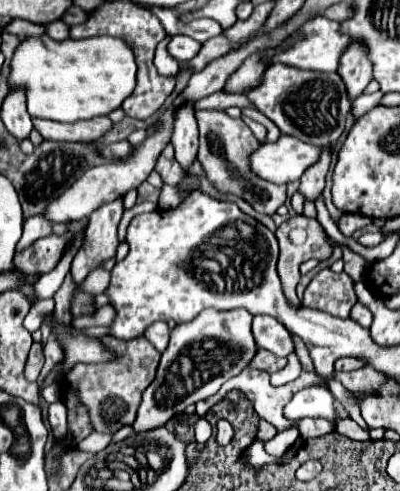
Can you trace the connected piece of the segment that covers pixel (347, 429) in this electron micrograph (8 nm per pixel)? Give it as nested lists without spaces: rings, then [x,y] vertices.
[[[351,418],[339,420],[339,422],[337,422],[337,432],[343,434],[343,436],[347,436],[347,438],[353,438],[353,440],[371,440],[369,434],[367,434],[367,430],[363,430],[363,428],[361,428],[357,422],[353,422]]]

